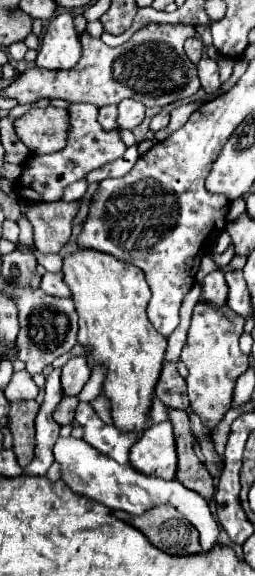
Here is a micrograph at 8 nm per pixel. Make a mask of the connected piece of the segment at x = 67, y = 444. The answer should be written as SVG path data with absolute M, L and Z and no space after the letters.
M60 437L54 445L54 459L62 469L62 481L74 493L84 495L92 501L98 501L110 509L122 509L132 515L142 515L146 509L152 509L160 503L170 503L178 507L178 511L200 531L202 551L210 551L218 543L218 523L212 517L208 503L196 493L186 489L178 481L164 481L160 477L146 477L138 473L132 465L120 465L114 459L106 457L84 439L76 437Z

